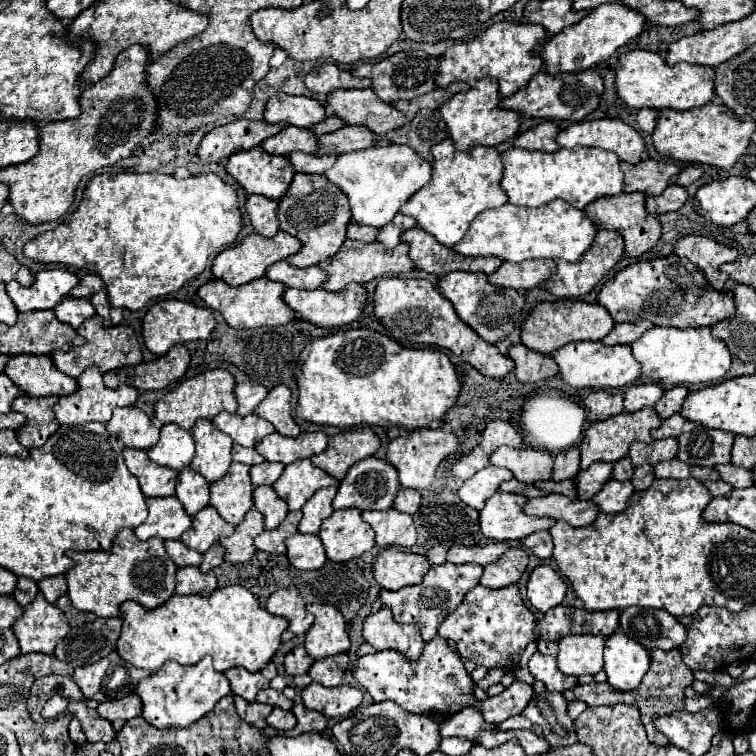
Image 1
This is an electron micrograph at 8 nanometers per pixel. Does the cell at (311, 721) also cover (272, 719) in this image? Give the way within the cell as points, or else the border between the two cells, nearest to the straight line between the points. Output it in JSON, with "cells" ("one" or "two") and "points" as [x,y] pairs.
{"cells":"two","points":[[288,733],[297,725],[296,716],[294,715],[294,713],[292,713],[292,710]]}

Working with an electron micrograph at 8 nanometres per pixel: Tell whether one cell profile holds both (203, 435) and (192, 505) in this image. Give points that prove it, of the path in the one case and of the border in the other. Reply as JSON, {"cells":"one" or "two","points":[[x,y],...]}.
{"cells":"two","points":[[190,466],[194,471],[196,471],[196,473],[200,473],[200,475],[203,475],[206,478],[206,481],[208,481],[208,483],[210,484]]}

